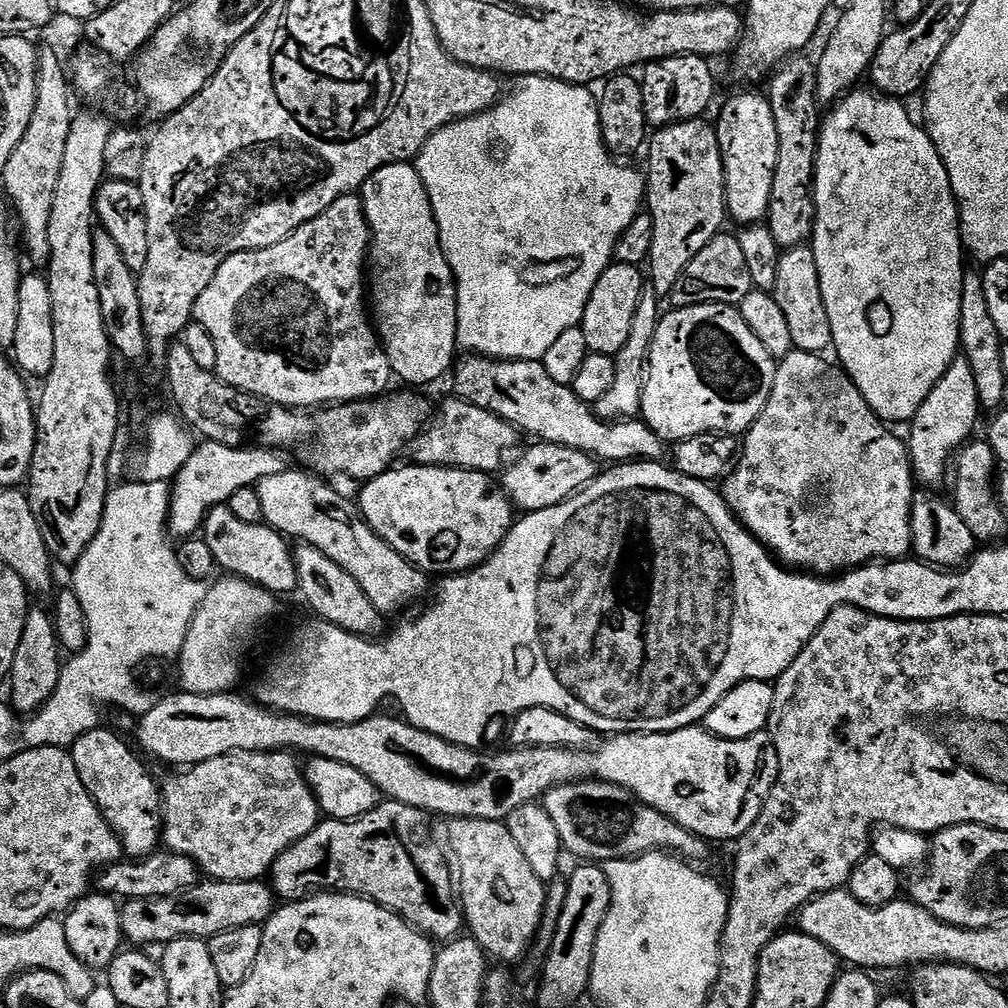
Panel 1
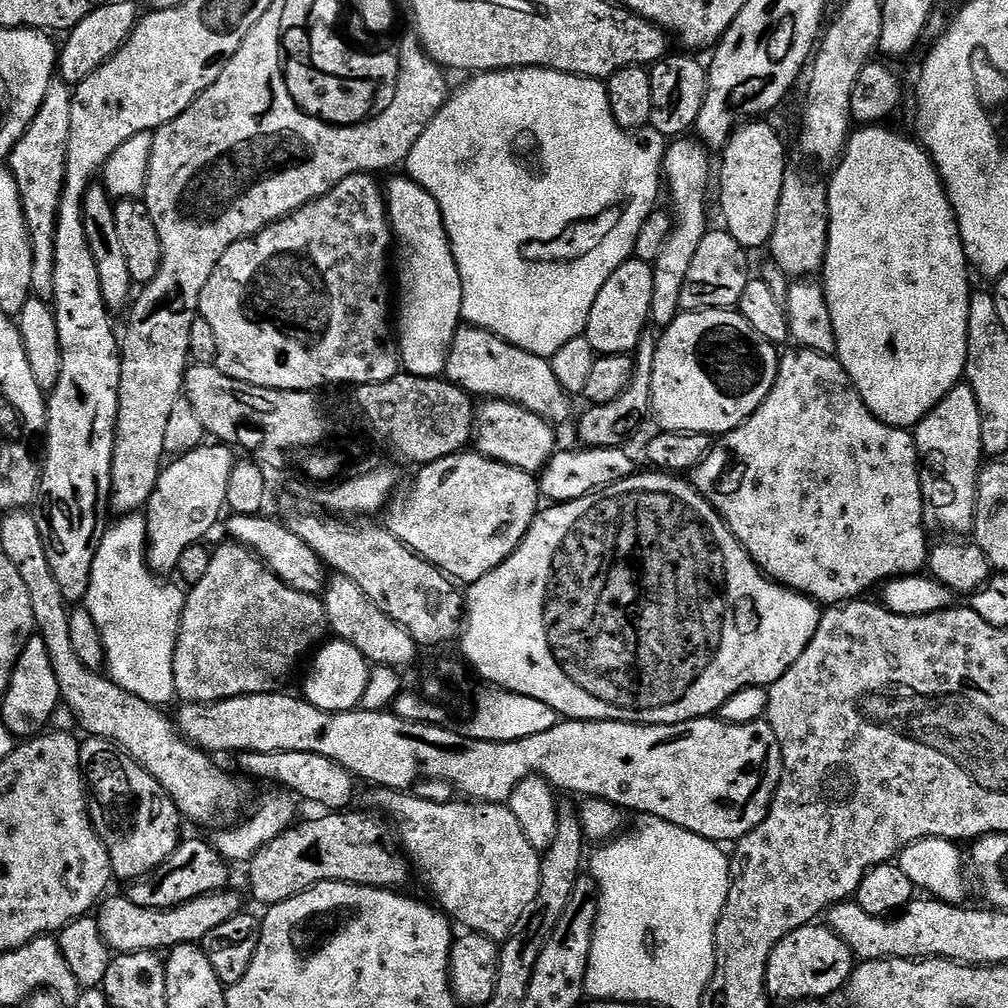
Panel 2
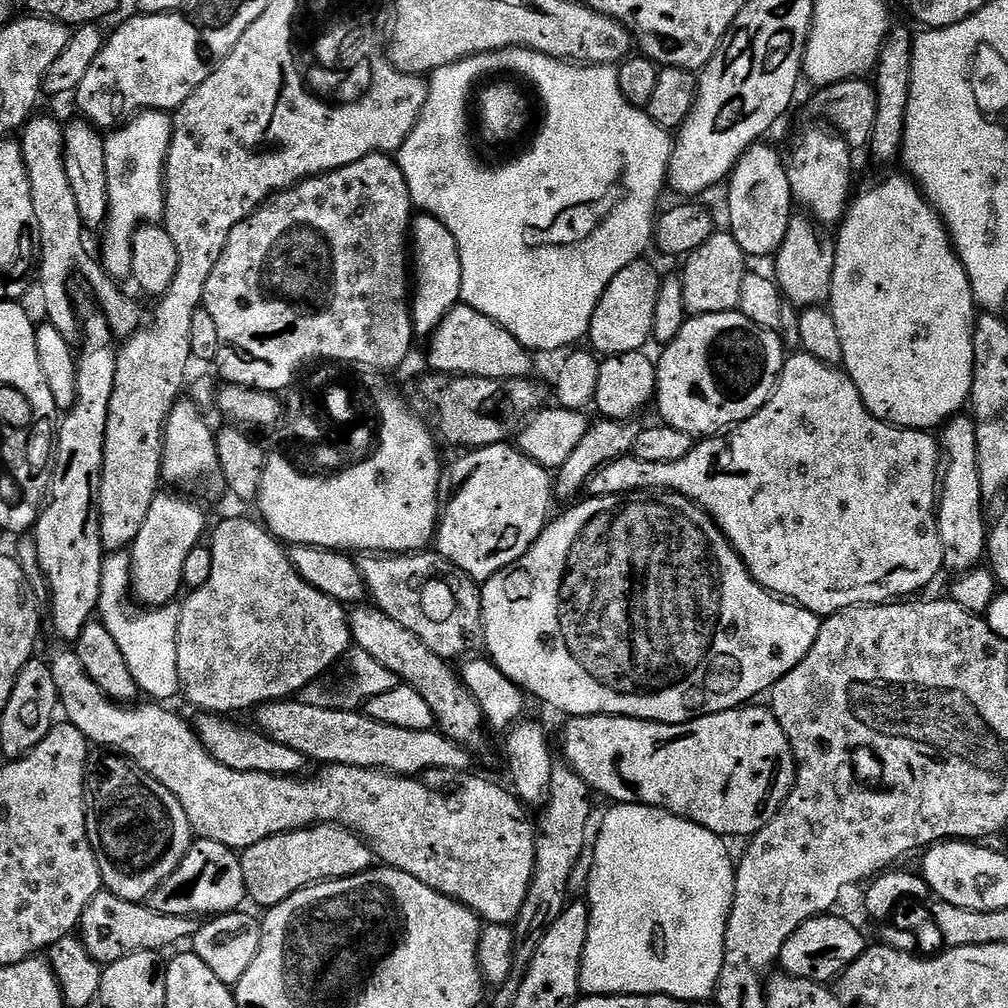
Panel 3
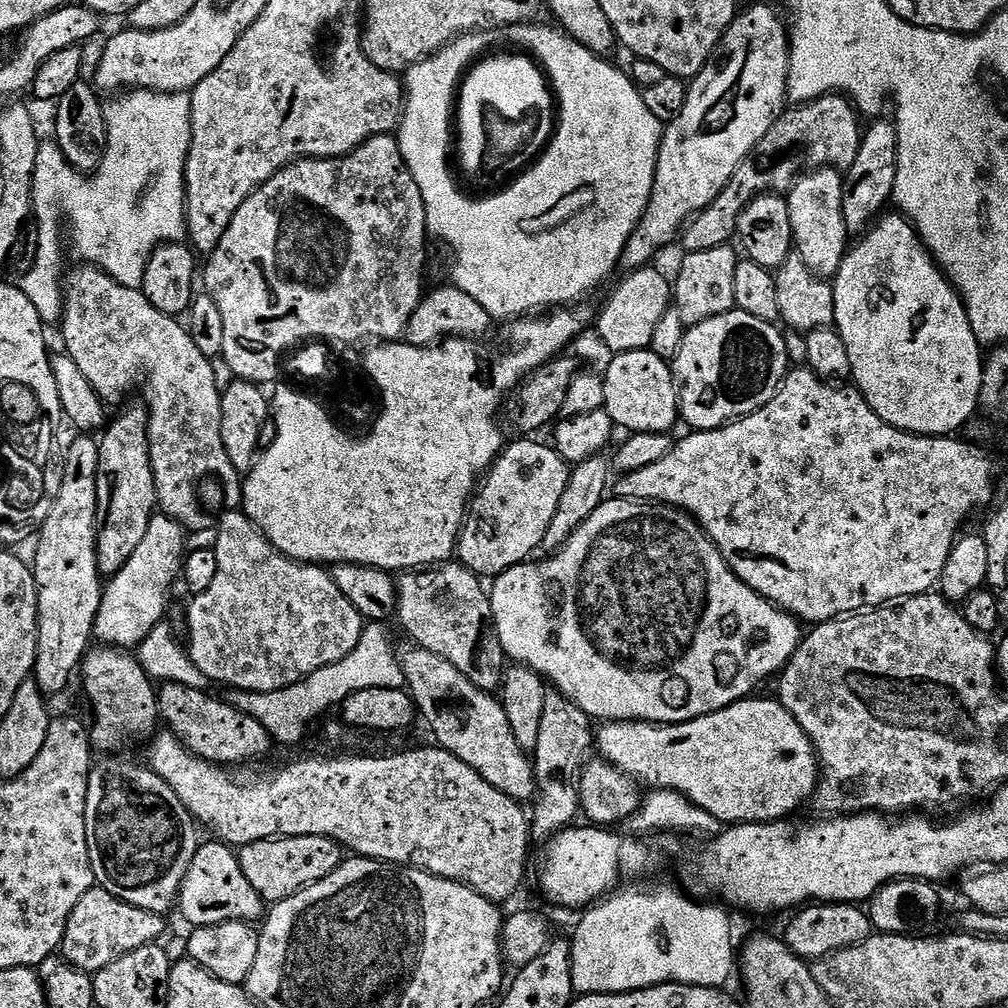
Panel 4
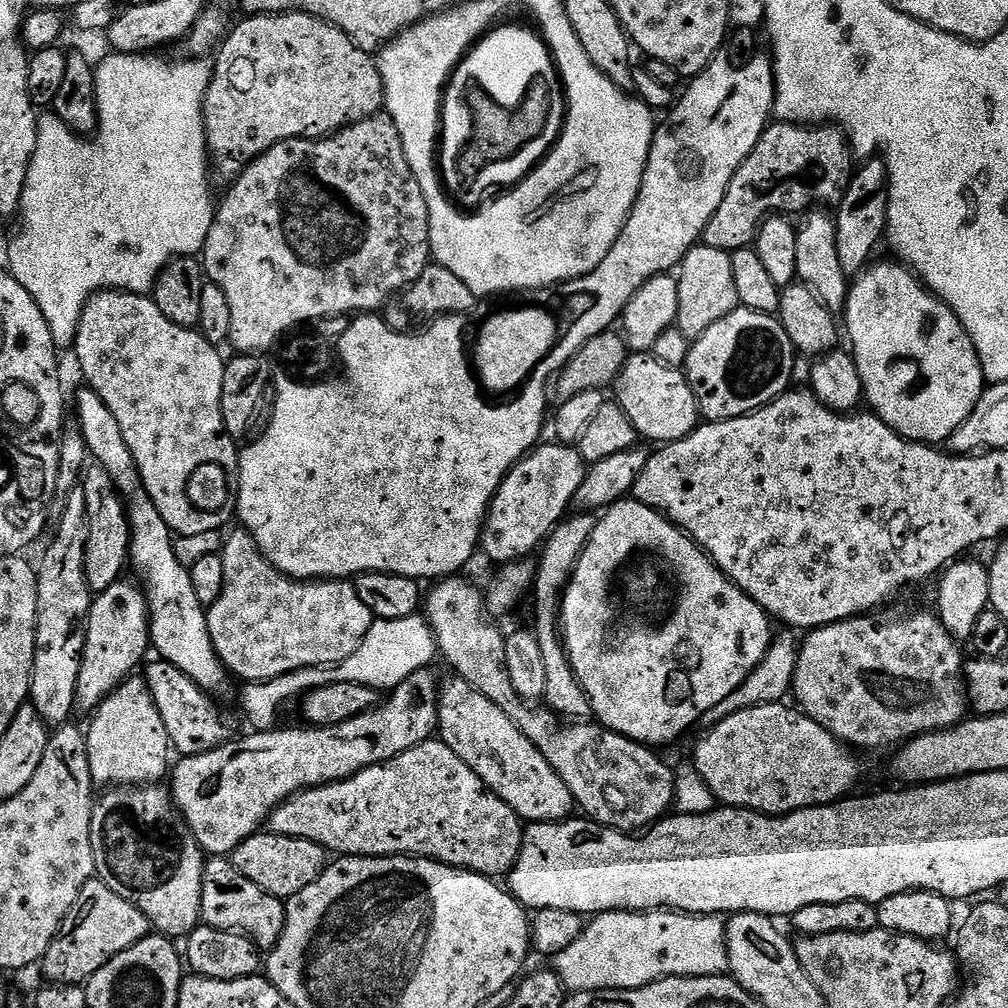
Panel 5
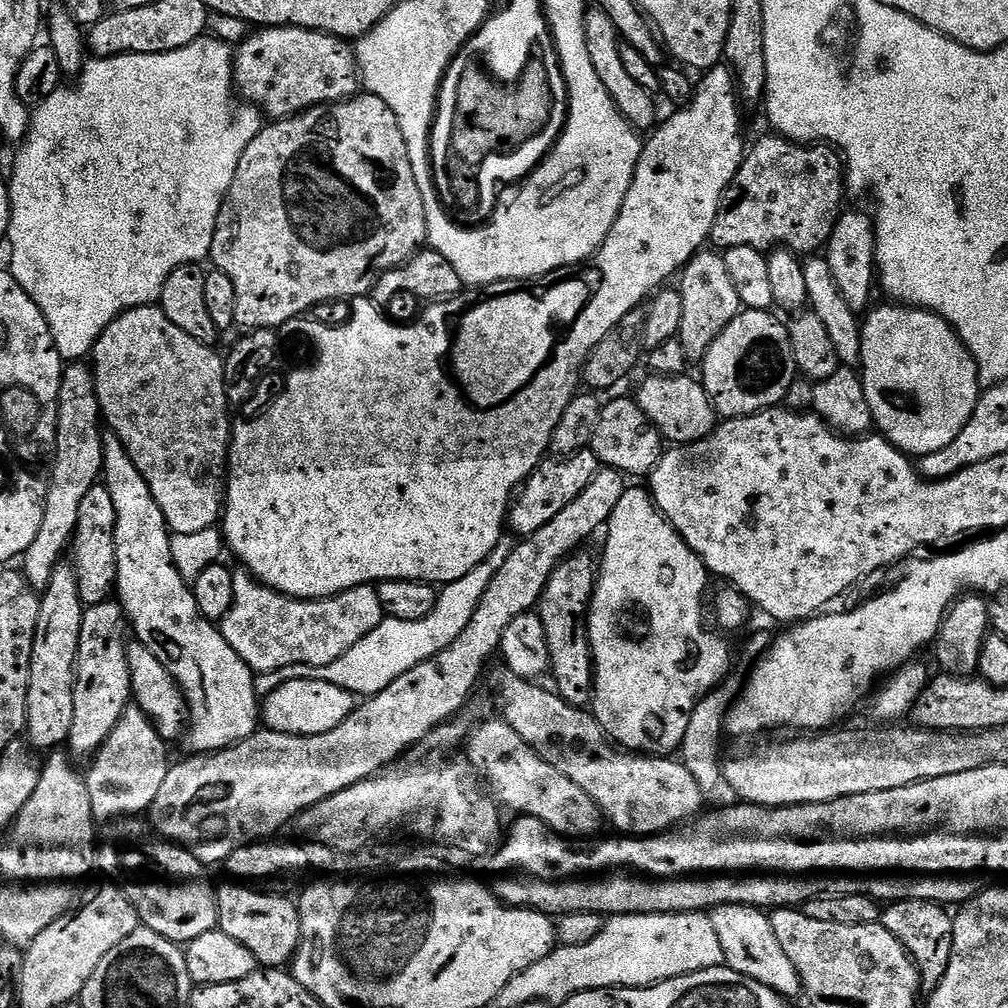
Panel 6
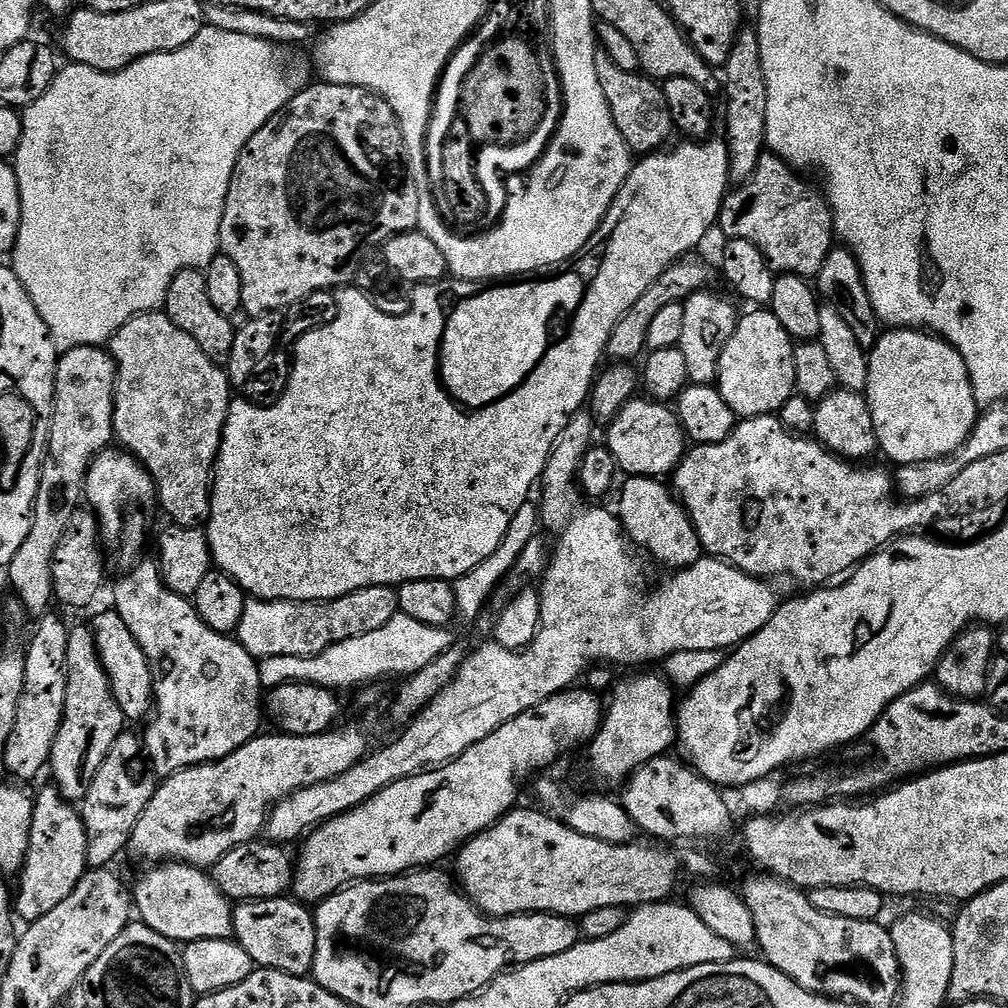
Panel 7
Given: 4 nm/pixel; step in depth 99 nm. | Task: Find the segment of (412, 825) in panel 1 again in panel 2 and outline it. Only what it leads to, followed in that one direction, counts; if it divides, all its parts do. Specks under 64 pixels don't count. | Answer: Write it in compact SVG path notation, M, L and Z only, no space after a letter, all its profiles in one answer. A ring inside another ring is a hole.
M336 810L331 814L320 814L317 820L297 822L291 828L286 829L274 842L262 846L258 854L254 854L252 860L247 861L248 884L252 887L252 896L263 906L280 904L305 892L307 888L313 888L329 880L330 882L346 882L358 886L370 886L371 888L403 889L408 880L408 868L410 861L394 831L393 825L383 815L368 812L352 812L353 810Z

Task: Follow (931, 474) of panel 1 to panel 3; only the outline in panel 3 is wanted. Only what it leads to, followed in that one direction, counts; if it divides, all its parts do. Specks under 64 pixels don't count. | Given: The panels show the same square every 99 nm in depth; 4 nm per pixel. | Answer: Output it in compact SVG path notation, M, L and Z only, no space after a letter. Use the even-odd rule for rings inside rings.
M961 414L952 417L947 424L943 425L942 431L939 433L938 439L940 441L940 448L942 451L942 475L938 480L938 501L936 521L938 522L938 534L942 538L942 558L944 559L944 568L950 570L953 568L953 573L959 574L961 572L968 572L971 568L981 567L985 563L986 553L988 550L988 530L990 527L989 521L984 520L984 507L986 501L982 494L982 482L978 482L978 442L976 441L976 423L972 421L971 415Z

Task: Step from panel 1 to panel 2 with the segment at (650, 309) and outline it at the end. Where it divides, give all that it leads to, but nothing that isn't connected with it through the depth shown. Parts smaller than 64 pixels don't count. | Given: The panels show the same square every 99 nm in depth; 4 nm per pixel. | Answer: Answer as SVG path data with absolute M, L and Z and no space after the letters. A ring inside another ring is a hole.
M649 330L644 333L644 337L638 342L634 353L634 363L632 365L632 377L624 387L624 392L614 398L614 402L605 404L594 404L585 407L585 412L580 416L580 425L576 428L576 436L581 445L586 448L618 448L627 445L627 440L631 438L632 431L643 422L649 419L652 410L652 375L654 374L654 354L656 353L656 342L658 336L655 331Z

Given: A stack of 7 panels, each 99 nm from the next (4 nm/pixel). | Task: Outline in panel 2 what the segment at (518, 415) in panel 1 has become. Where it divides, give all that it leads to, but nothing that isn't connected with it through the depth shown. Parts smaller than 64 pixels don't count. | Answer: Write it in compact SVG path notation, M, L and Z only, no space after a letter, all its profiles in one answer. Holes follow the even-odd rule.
M461 326L456 331L446 358L444 376L473 398L509 400L538 414L553 426L561 426L572 416L573 397L562 390L558 378L554 378L551 359L535 356L481 328Z

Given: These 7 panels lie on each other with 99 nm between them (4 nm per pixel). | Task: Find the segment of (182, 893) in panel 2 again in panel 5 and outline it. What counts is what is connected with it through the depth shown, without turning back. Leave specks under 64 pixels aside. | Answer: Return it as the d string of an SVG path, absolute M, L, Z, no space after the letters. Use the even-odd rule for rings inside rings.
M212 858L205 863L202 874L201 921L207 927L217 928L223 932L239 932L248 937L257 949L270 950L282 938L286 922L285 901L277 896L266 894L250 878L238 874L238 870L228 858Z

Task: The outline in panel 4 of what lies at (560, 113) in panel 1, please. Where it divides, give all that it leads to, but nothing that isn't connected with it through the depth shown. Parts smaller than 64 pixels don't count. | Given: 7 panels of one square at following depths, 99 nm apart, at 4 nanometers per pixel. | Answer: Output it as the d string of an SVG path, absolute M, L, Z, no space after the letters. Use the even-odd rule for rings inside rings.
M540 23L468 32L433 56L419 60L402 76L406 99L398 139L402 158L406 158L406 166L410 174L414 174L414 182L418 182L418 190L422 190L422 202L426 202L429 233L452 251L451 283L470 294L470 298L497 321L503 322L557 306L575 305L583 301L580 299L587 292L594 291L615 270L616 264L618 268L628 240L650 202L660 139L665 129L661 120L646 110L643 91L625 69L623 72L615 68L611 59L595 56L559 27ZM548 68L552 68L552 76L556 76L556 84L560 84L560 96L564 96L564 128L560 128L556 148L552 148L548 160L544 160L532 176L520 180L508 196L488 200L488 204L468 204L468 200L460 200L456 188L452 188L452 180L448 180L448 168L444 168L444 152L448 148L448 100L452 88L452 130L458 130L458 126L470 130L470 120L474 120L474 132L478 132L482 128L482 106L498 108L510 122L516 122L530 108L540 108L548 120L548 106L550 114L554 112L554 94L546 90Z

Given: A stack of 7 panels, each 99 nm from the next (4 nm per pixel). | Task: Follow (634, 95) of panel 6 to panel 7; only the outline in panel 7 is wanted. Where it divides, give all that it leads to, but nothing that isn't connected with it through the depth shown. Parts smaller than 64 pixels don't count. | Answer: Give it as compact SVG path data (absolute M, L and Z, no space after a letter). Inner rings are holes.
M602 50L596 54L596 69L602 94L606 94L614 124L618 126L618 132L622 134L628 149L634 154L651 154L663 149L669 143L667 140L674 136L670 106L666 106L663 87L640 72L618 70L618 66L614 66L614 62Z

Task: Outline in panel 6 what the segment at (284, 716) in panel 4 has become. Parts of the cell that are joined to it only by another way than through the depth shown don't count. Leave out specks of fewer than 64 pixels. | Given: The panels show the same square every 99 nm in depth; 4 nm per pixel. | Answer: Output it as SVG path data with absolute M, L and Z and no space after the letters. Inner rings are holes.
M500 539L498 546L494 546L494 550L490 550L487 558L478 566L474 566L474 570L470 570L470 574L466 574L466 578L453 584L443 585L439 589L434 610L430 610L430 614L426 614L426 618L417 620L385 618L381 624L374 626L374 630L370 630L370 634L366 634L366 638L362 638L362 642L350 646L350 650L346 650L346 654L342 654L342 658L321 668L314 669L308 664L295 664L277 672L257 675L257 696L261 698L268 696L278 686L282 686L283 683L290 682L292 679L322 679L333 683L334 686L341 687L342 690L352 692L356 698L367 698L386 690L386 686L390 686L390 682L394 682L394 678L402 678L402 674L406 674L406 670L414 670L414 666L426 662L426 658L434 658L434 654L446 650L446 646L450 646L454 642L454 638L458 638L458 634L462 634L462 630L466 630L474 610L480 605L482 594L486 594L486 586L490 586L490 578L494 578L494 574L498 574L498 569L502 566L502 562L506 562L506 558L510 558L512 545L511 539Z

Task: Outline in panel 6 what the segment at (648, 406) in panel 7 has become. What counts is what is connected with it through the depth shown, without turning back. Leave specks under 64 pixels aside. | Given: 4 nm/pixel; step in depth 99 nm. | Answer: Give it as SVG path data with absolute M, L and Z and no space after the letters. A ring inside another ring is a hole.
M620 396L603 405L598 418L598 426L594 426L594 438L590 447L605 468L616 468L625 477L647 477L661 456L666 451L666 441L654 425L649 424L635 399Z

